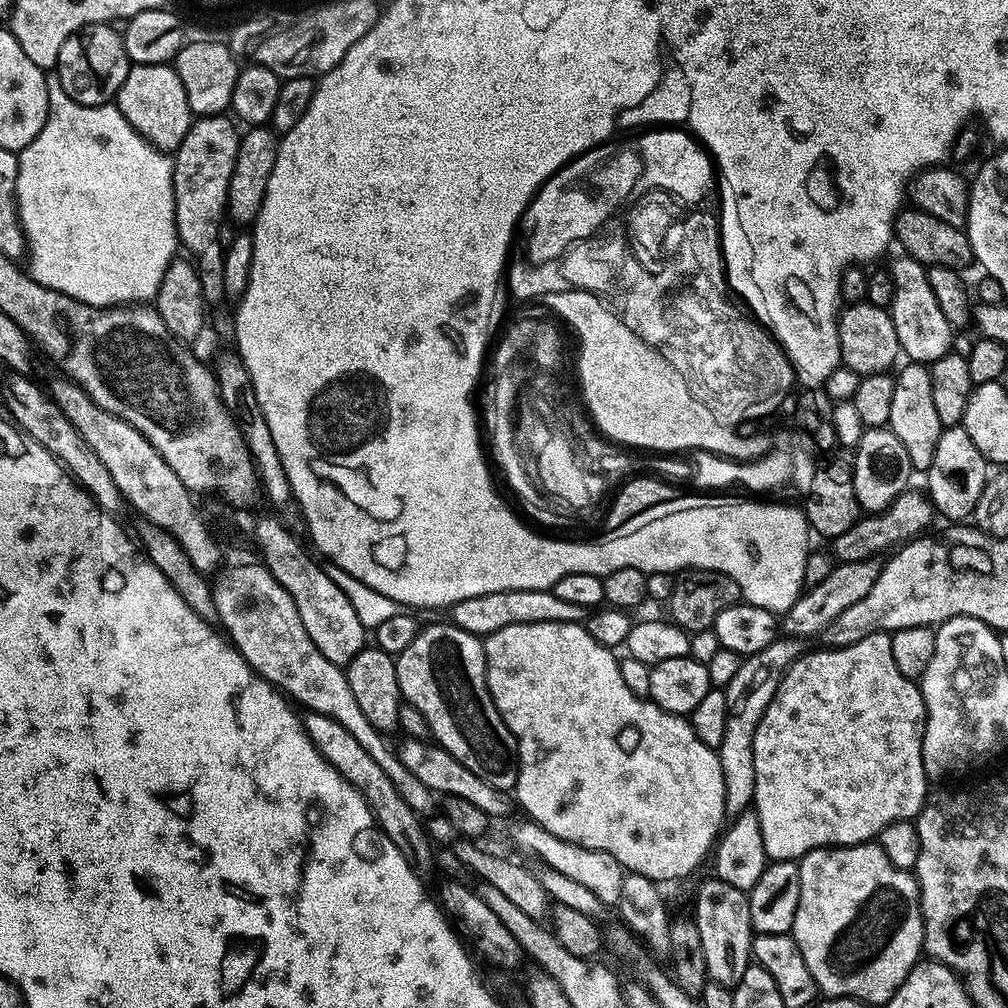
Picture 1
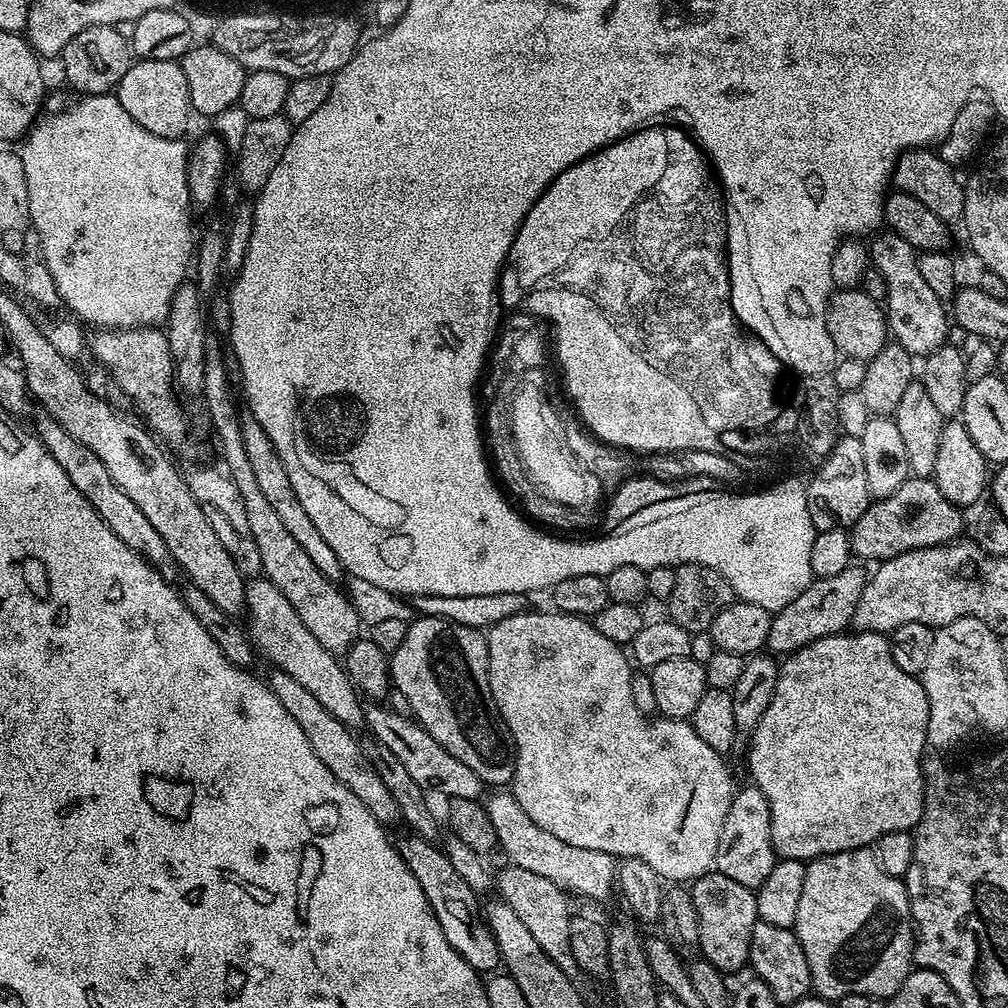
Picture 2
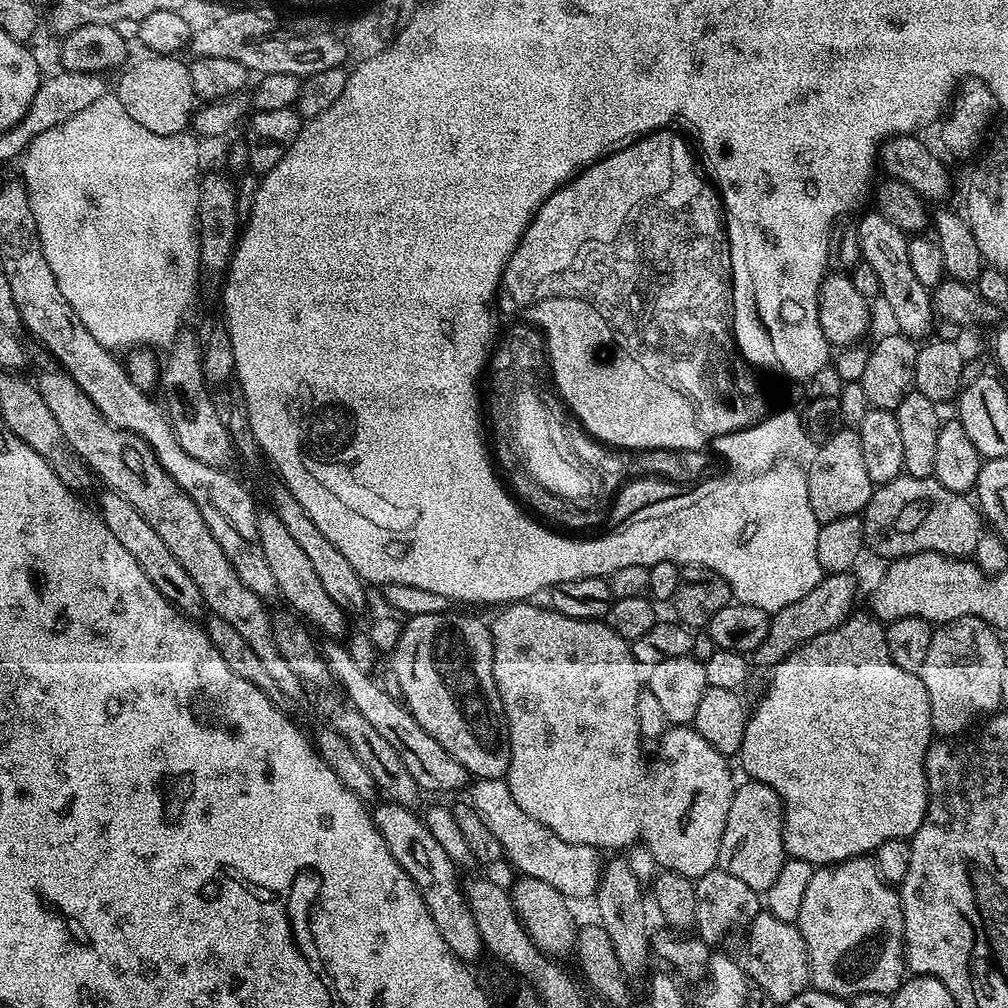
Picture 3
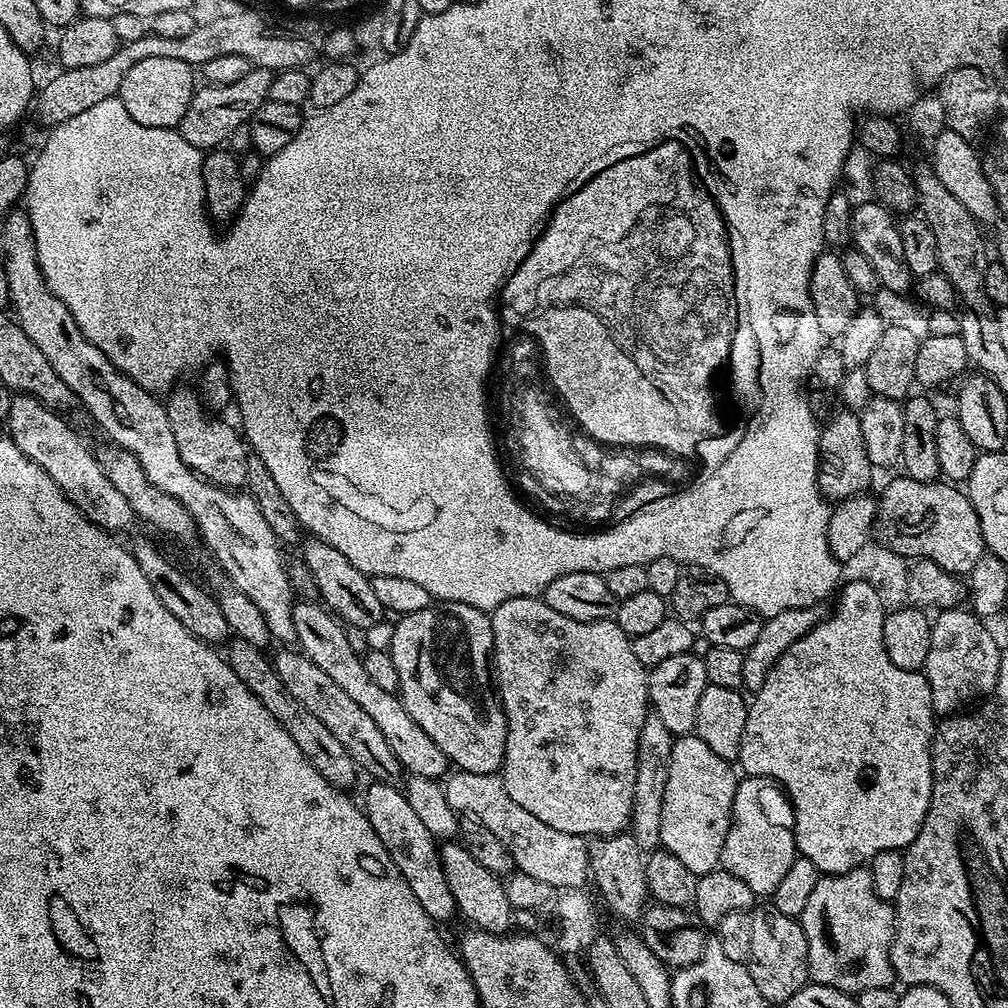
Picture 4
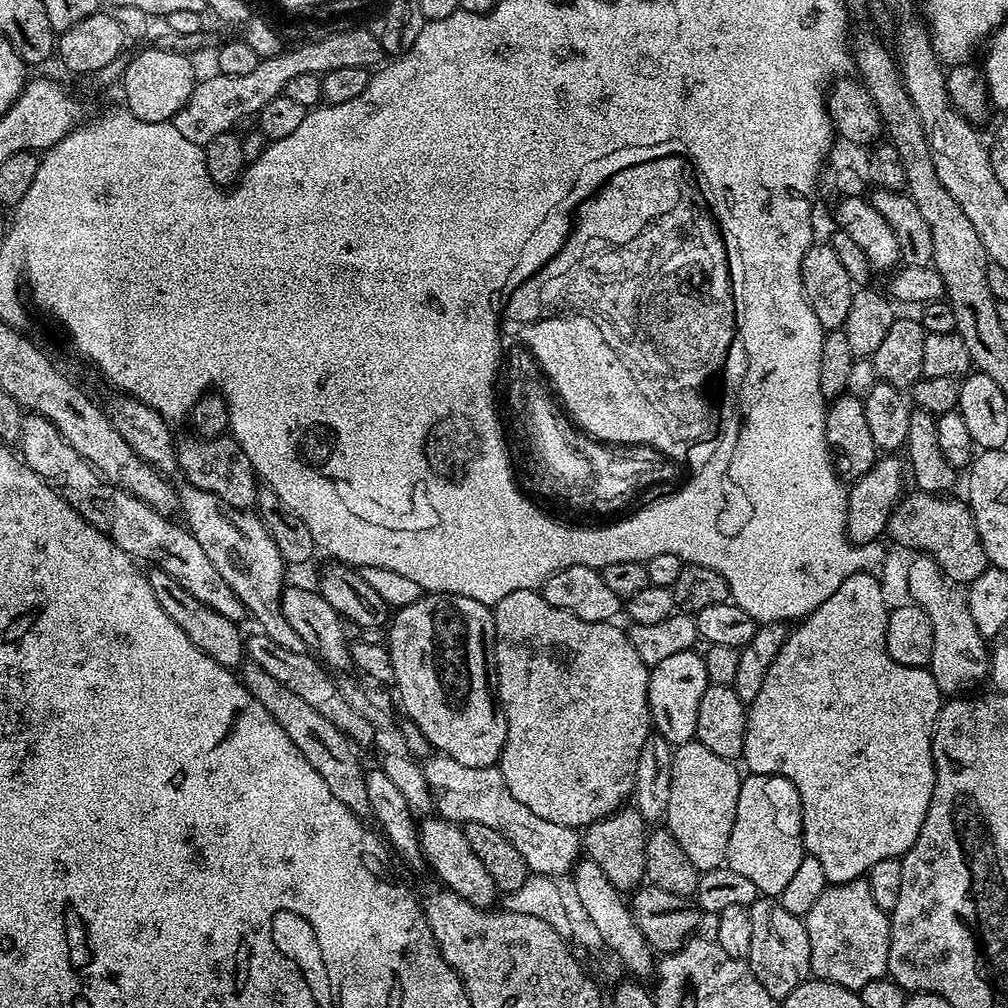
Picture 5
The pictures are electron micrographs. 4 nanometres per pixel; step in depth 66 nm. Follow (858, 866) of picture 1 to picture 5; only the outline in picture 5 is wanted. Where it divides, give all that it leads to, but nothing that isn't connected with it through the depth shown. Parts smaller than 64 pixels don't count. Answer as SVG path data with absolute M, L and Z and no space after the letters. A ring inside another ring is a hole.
M867 879L829 884L822 890L818 902L810 906L803 922L810 938L810 962L815 979L858 990L866 986L866 982L888 976L892 941L890 916L874 903Z

